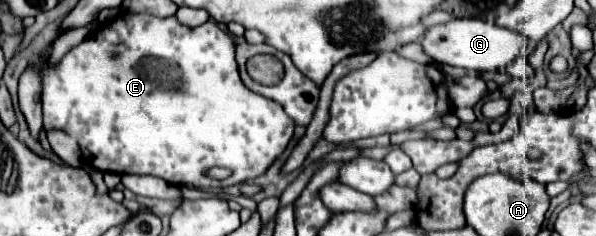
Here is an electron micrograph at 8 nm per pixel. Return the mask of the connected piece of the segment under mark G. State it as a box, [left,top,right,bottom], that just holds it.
[421,18,537,72]

